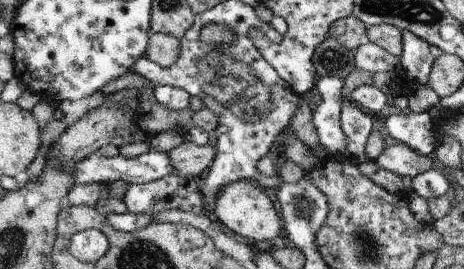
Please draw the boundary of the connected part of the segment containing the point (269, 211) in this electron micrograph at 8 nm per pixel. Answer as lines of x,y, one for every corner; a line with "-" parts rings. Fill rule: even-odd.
240,180
235,184
227,185
222,193
220,192
212,210
227,229
245,237
245,239
251,239
254,242
281,243
284,241
284,231
278,207
261,189
255,186
256,183
251,180

